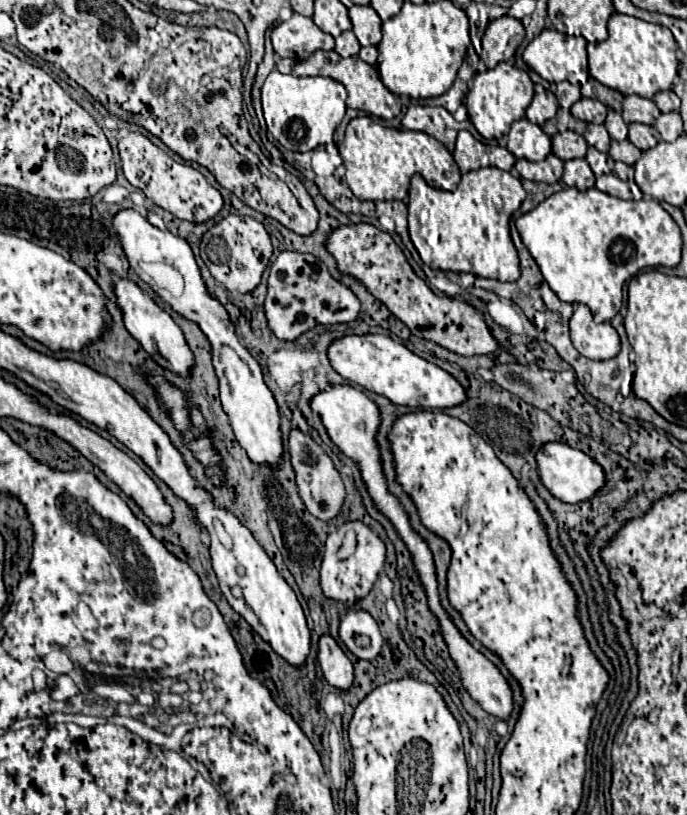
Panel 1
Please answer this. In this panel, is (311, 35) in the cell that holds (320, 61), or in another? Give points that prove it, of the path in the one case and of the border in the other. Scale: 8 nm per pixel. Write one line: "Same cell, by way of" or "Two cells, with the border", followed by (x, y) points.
Two cells, with the border (296, 61), (304, 60), (305, 58), (311, 56), (311, 54), (314, 54), (316, 51), (319, 50), (331, 51), (334, 49)

